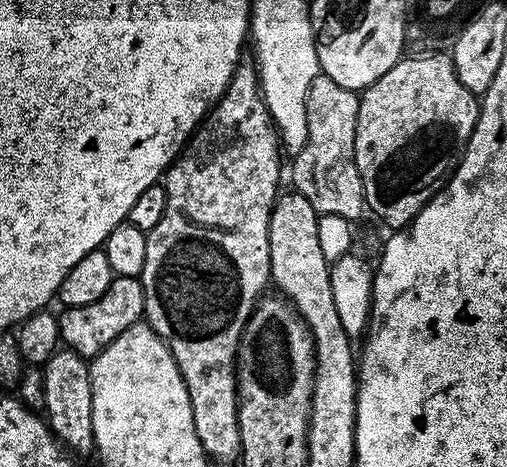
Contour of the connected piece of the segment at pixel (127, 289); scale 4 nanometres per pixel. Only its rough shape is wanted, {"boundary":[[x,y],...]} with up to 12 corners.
{"boundary":[[113,276],[87,306],[59,313],[63,347],[95,358],[141,323],[138,276]]}

